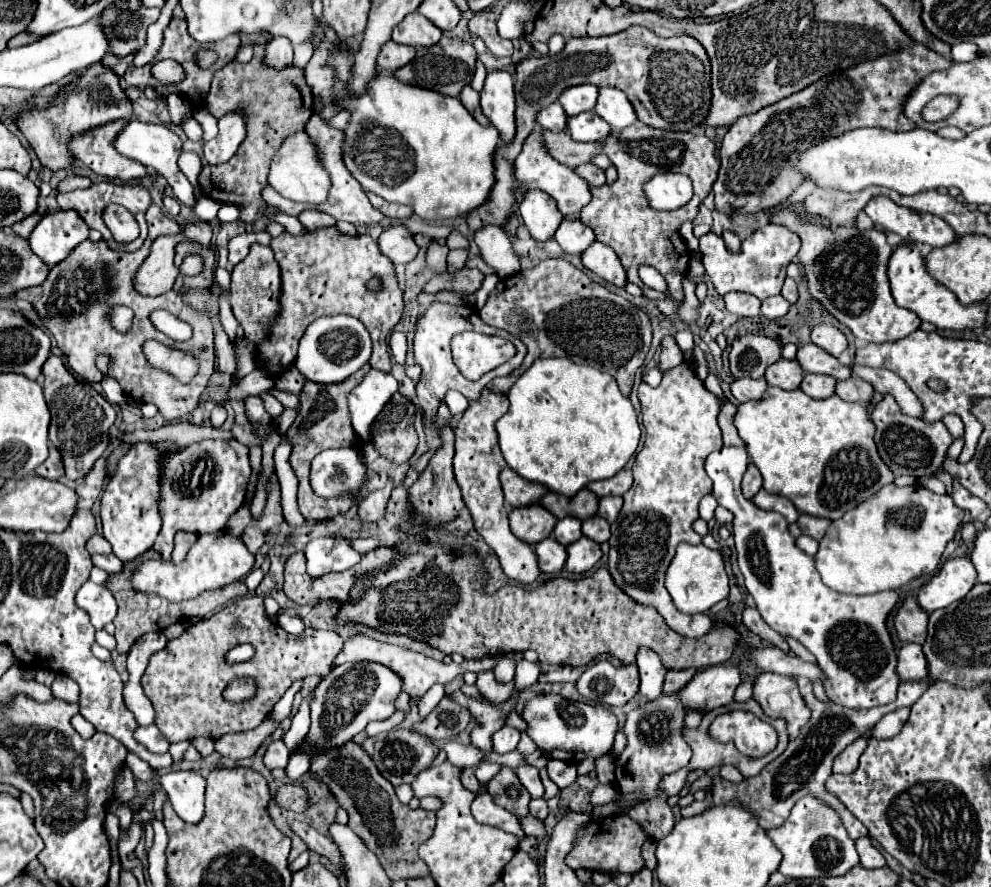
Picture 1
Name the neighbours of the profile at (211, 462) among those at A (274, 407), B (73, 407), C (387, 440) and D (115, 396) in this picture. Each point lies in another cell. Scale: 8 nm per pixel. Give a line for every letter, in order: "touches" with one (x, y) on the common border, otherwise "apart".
A: apart
B: apart
C: apart
D: apart

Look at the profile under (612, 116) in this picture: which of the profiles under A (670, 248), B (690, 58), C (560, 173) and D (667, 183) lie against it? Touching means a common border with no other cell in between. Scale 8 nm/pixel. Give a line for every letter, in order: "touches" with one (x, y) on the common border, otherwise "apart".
A: touches (624, 128)
B: touches (627, 98)
C: apart
D: apart

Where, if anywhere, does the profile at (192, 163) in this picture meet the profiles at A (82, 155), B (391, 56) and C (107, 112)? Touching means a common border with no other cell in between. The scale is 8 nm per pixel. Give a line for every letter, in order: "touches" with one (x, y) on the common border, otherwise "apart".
A: apart
B: apart
C: apart

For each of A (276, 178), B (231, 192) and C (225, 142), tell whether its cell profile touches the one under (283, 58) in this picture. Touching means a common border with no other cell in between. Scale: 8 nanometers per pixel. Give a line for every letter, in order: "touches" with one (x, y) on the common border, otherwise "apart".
A: apart
B: touches (270, 64)
C: apart

